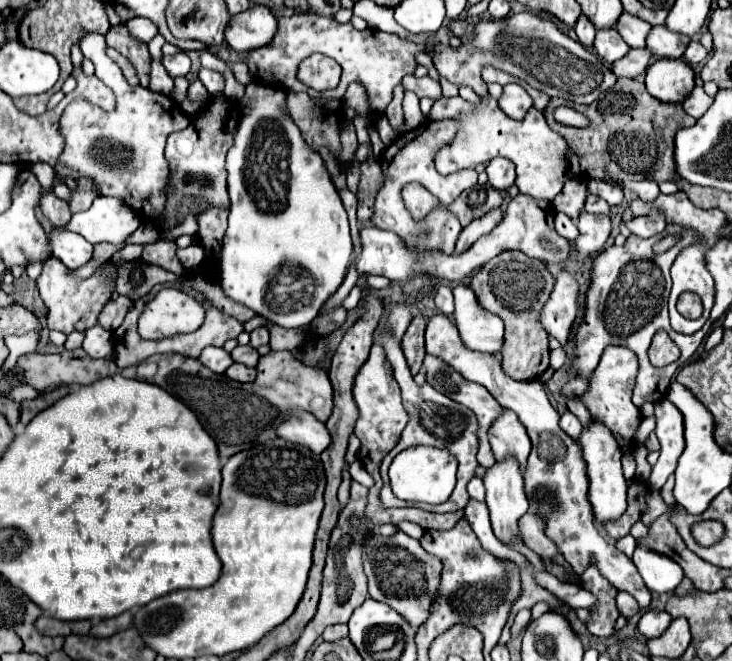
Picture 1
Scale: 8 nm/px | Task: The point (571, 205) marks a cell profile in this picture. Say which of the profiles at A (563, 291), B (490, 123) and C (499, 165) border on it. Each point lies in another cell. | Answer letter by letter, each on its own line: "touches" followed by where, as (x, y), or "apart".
A: apart
B: touches (563, 186)
C: apart

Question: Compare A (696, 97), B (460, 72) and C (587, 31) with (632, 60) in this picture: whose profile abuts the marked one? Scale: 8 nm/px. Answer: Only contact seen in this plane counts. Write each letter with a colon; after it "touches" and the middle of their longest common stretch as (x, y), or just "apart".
A: apart
B: touches (612, 71)
C: apart

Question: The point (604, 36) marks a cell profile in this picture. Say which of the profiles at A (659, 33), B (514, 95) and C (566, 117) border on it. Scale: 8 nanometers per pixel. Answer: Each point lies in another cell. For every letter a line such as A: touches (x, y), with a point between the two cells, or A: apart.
A: apart
B: apart
C: apart

